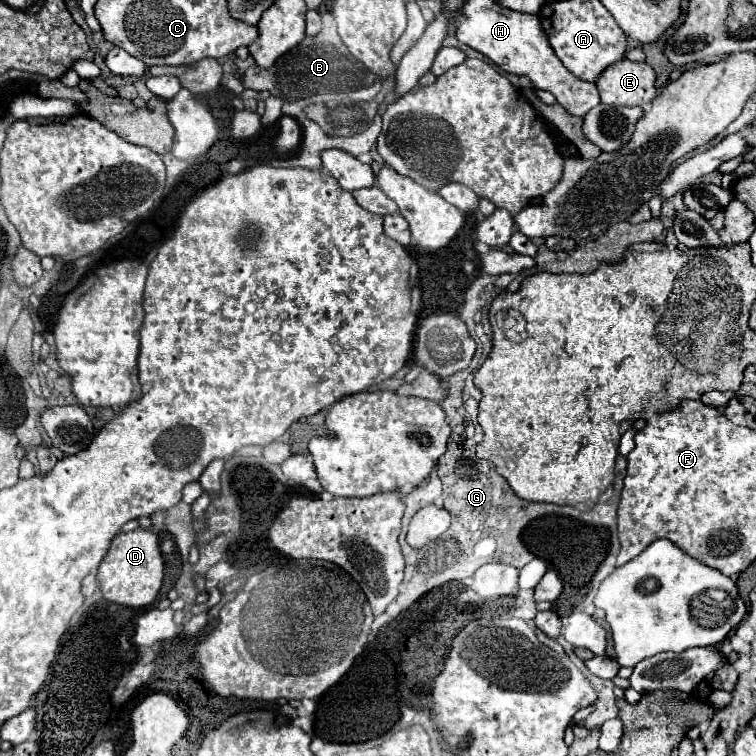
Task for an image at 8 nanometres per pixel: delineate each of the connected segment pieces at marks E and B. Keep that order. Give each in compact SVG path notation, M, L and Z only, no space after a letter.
M621 60L609 66L597 80L599 96L609 106L645 106L657 96L657 74L645 62Z
M323 12L323 30L317 36L305 36L305 40L283 54L269 70L251 66L241 77L241 82L245 89L269 92L281 100L299 100L329 90L347 92L365 88L375 82L375 76L353 54L349 54L347 46L343 46L335 30L335 20L331 18L331 12Z

